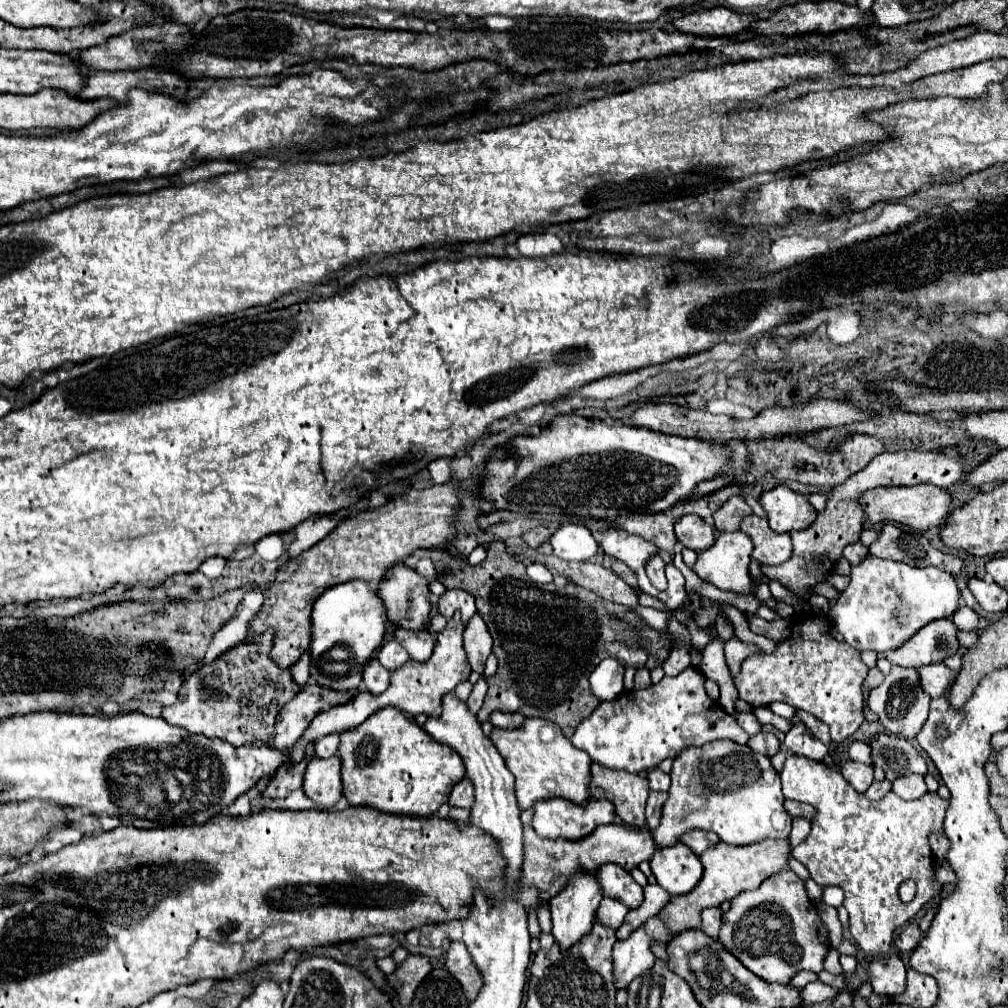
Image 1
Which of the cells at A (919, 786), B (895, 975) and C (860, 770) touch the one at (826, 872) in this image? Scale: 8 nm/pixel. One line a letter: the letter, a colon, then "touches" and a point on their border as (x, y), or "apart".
A: touches (907, 799)
B: touches (880, 955)
C: touches (849, 783)

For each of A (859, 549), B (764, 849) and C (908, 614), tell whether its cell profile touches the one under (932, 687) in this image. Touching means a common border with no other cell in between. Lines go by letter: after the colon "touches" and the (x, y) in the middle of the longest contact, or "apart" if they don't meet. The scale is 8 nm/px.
A: apart
B: apart
C: apart

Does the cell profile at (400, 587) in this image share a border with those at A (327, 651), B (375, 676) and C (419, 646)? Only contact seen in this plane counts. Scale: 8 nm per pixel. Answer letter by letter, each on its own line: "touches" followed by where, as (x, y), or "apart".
A: touches (383, 602)
B: apart
C: touches (412, 629)

